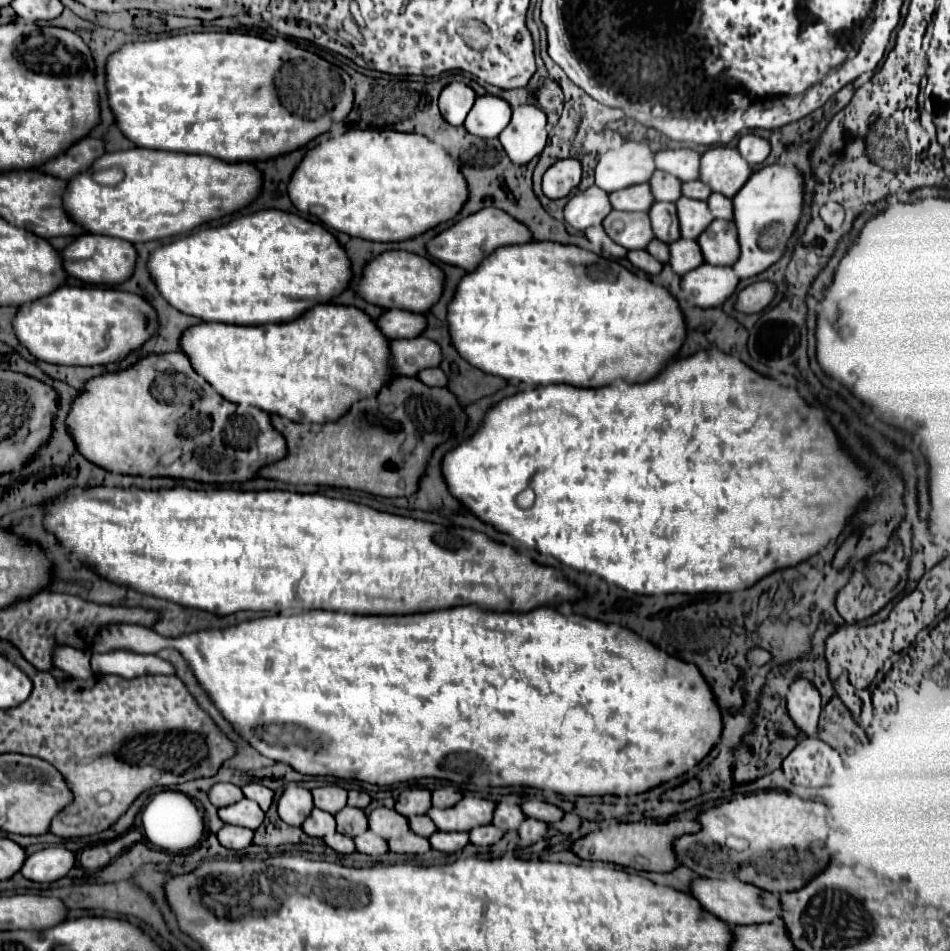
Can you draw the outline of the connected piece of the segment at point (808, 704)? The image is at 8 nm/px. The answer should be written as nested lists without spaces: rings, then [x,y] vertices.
[[[799,677],[791,683],[787,693],[787,711],[805,735],[811,737],[815,733],[821,711],[821,697],[809,679]]]

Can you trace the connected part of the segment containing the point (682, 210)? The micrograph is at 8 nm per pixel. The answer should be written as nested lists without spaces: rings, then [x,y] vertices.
[[[679,197],[679,201],[675,201],[675,207],[677,207],[683,239],[697,239],[707,229],[707,225],[715,219],[705,201]]]

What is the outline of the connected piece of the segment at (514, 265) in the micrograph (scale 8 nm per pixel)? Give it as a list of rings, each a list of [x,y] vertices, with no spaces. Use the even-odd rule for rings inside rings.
[[[541,241],[499,247],[491,255],[487,255],[473,271],[465,273],[457,283],[453,299],[447,305],[447,325],[449,325],[451,341],[455,341],[455,349],[459,349],[459,353],[463,353],[463,357],[467,357],[471,365],[479,365],[479,369],[483,369],[485,373],[495,373],[507,381],[521,381],[529,385],[567,383],[573,387],[593,387],[593,389],[611,385],[613,381],[621,381],[621,379],[633,383],[645,383],[653,379],[665,367],[665,361],[673,359],[673,355],[677,353],[677,349],[683,345],[685,339],[685,323],[683,323],[681,309],[665,287],[651,283],[645,277],[637,277],[631,271],[627,271],[623,265],[611,263],[609,259],[579,249],[575,245],[541,243]]]

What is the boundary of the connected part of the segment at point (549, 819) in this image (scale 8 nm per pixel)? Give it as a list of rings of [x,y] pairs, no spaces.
[[[525,801],[525,803],[521,803],[521,809],[527,817],[533,817],[533,819],[539,819],[545,823],[555,823],[563,817],[563,811],[559,807],[545,803],[545,801]]]

